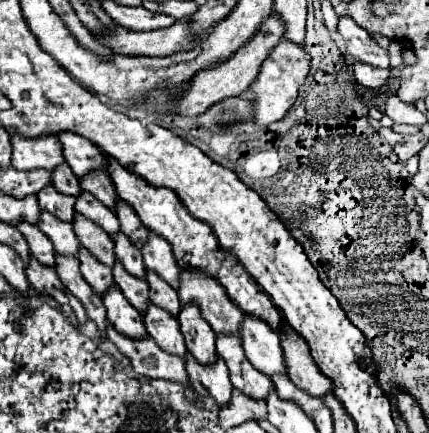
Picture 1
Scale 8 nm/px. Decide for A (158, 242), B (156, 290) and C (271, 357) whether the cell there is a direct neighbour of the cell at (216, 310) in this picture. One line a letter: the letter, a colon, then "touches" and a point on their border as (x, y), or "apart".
A: touches (178, 278)
B: touches (178, 297)
C: touches (240, 323)

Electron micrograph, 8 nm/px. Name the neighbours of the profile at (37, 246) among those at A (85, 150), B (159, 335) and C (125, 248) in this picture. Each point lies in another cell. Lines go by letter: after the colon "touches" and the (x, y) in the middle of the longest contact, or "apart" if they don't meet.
A: apart
B: apart
C: apart

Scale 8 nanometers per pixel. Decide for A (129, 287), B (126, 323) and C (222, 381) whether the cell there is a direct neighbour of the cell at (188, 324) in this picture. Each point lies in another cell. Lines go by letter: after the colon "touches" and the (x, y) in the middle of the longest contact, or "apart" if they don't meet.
A: apart
B: apart
C: touches (200, 361)

